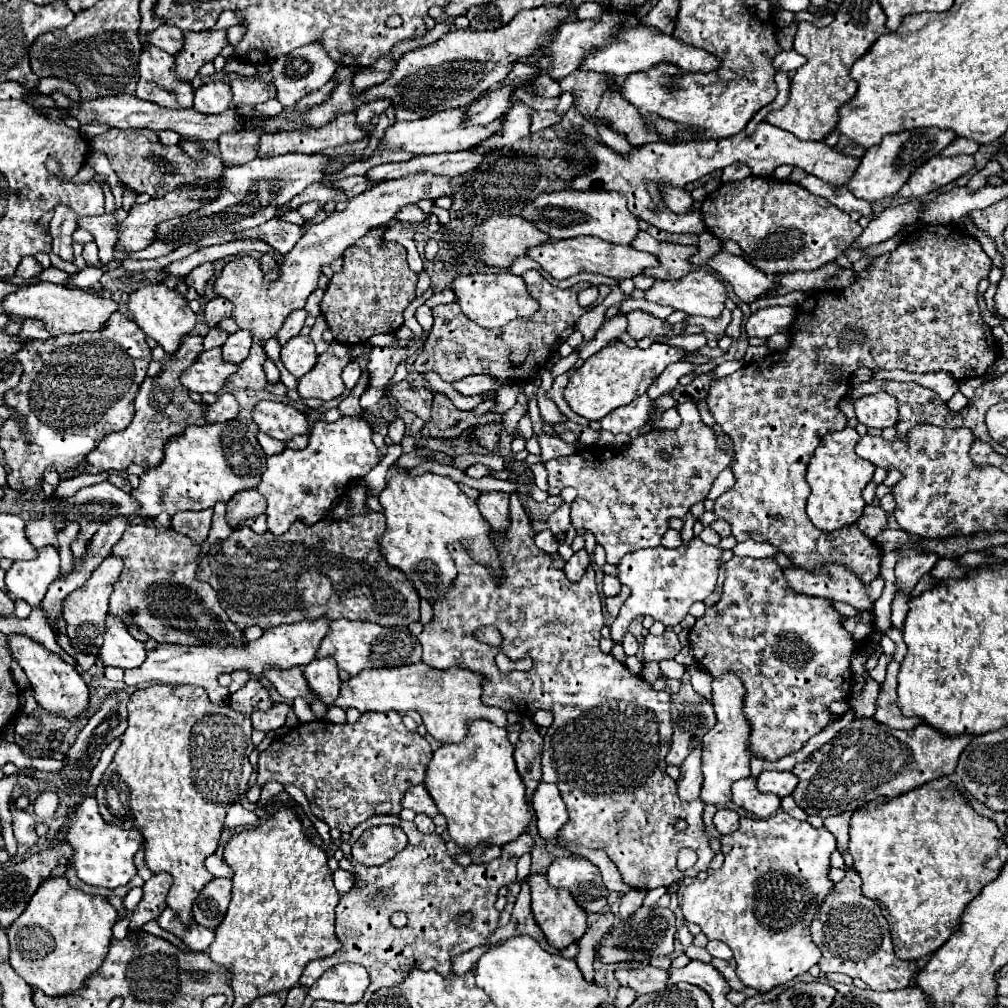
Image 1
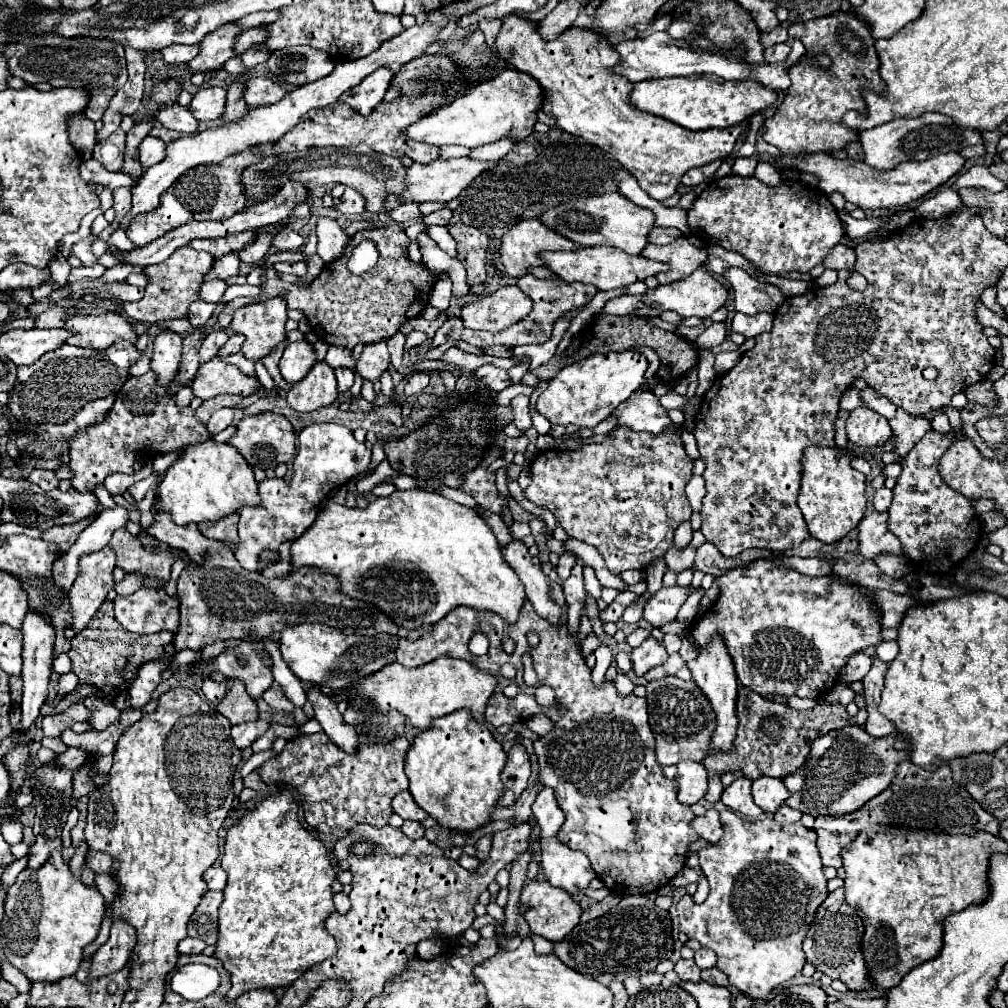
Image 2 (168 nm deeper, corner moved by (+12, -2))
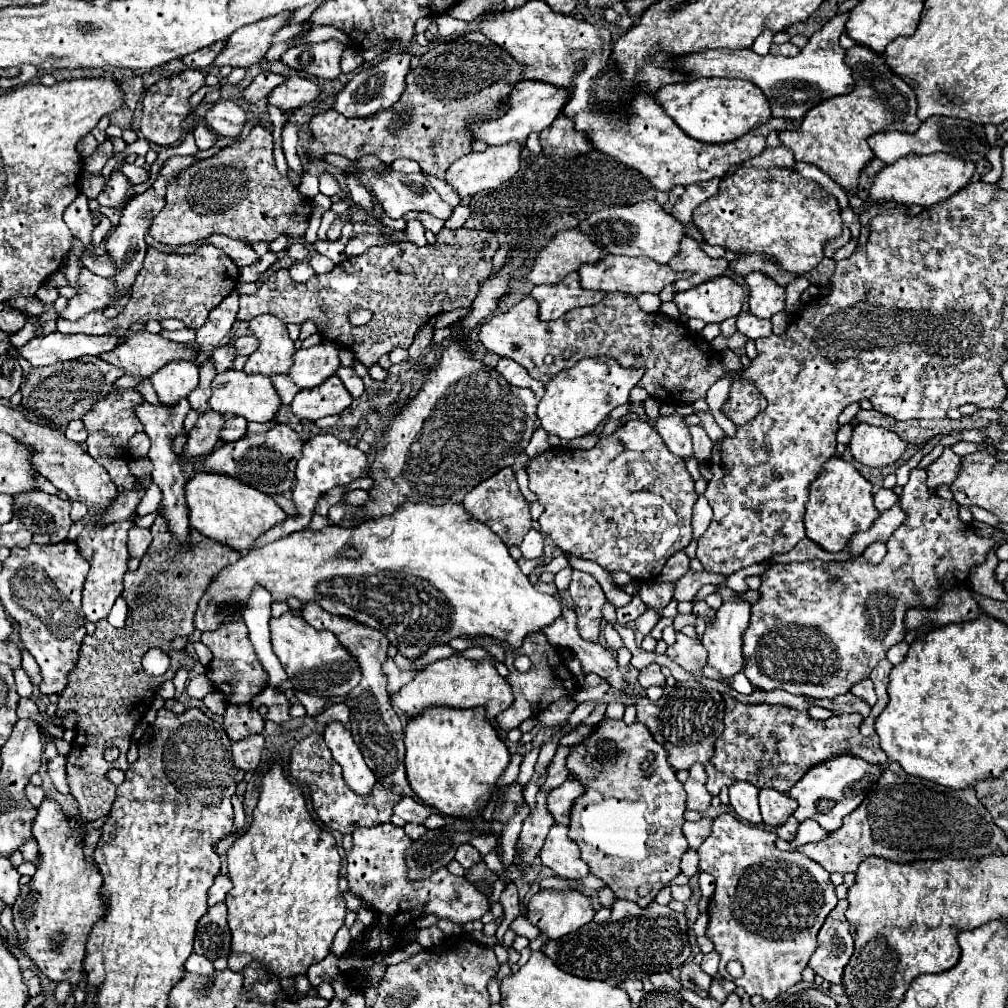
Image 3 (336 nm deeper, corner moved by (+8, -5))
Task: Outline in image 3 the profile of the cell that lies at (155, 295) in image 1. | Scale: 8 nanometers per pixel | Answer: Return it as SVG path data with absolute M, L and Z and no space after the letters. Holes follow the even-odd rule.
M171 361L149 377L153 389L165 405L175 405L187 397L199 383L199 369L191 361Z

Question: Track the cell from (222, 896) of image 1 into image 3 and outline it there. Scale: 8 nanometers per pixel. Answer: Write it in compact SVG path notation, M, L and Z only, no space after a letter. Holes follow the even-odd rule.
M217 903L209 907L209 911L199 919L195 933L195 951L199 955L207 955L207 959L227 957L231 947L231 933L225 921L227 907L225 903Z

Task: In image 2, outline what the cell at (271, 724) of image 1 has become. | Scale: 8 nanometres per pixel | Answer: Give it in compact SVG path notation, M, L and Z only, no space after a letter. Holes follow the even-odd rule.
M255 720L255 722L245 722L245 724L237 724L231 728L231 738L235 742L235 746L239 750L249 748L259 736L263 736L269 728L269 722L265 720Z

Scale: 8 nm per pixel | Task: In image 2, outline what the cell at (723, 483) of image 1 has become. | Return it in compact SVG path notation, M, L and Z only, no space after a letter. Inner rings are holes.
M693 476L693 478L689 480L687 488L685 488L685 494L687 494L693 510L699 512L699 510L701 510L701 502L703 502L703 498L705 498L705 482L703 482L703 478L701 478L701 476Z

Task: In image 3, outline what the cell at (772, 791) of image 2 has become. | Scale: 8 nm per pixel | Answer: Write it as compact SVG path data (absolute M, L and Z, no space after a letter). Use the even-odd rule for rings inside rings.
M761 789L759 791L759 807L763 821L769 825L783 825L789 815L797 809L795 799L791 799L785 793L779 793L777 789Z

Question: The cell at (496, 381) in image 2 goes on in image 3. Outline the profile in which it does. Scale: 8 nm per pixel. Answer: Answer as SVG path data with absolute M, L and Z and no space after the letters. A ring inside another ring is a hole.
M503 357L503 359L499 359L495 371L497 371L509 385L533 389L538 401L543 397L543 383L539 383L539 381L533 379L533 377L529 377L529 373L527 373L519 363L515 363L515 361Z

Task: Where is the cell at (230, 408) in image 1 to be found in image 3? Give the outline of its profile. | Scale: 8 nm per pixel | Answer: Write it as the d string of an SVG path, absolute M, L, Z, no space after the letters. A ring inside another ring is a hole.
M233 417L225 421L225 427L221 429L221 439L223 441L237 441L245 435L247 431L247 419L243 417Z

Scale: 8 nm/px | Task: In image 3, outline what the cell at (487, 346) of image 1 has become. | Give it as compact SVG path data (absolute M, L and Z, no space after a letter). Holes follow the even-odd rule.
M569 273L563 281L553 285L537 285L531 291L531 297L539 301L539 319L553 321L559 319L573 307L585 307L599 303L605 293L603 291L583 291L579 287L579 275Z

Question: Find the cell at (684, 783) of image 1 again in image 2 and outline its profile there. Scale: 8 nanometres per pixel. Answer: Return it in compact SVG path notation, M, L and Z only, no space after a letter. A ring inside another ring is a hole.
M683 760L677 764L679 772L677 772L677 784L679 784L679 794L677 800L681 804L697 804L705 792L707 792L707 770L701 762L689 762Z

